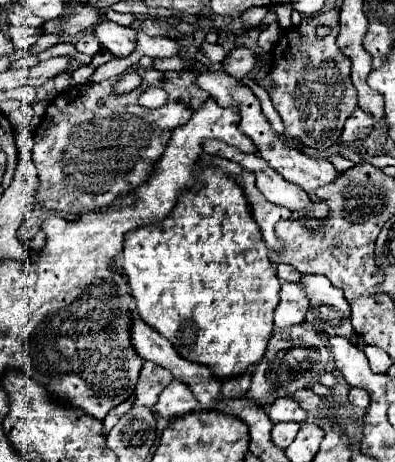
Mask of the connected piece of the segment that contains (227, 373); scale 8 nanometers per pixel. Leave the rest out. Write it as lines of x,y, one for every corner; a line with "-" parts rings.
209,168
209,170
201,172
195,178
195,182
187,190
183,190
179,194
173,212
165,220
139,226
139,228
129,230
125,234
125,246
123,246
123,256
119,258
119,266
123,268
123,272
129,278
129,286
133,290
133,298
137,302
137,312
143,318
143,322
147,322
151,328
155,328
167,340
171,340
171,344
175,346
175,350
183,358
187,358
191,362
197,362
197,364
209,366
213,370
213,374
217,378
221,378
221,380
227,380
231,376
239,376
249,366
259,364
259,360
263,358
263,352
267,350
271,332
273,332
273,312
275,312
277,302
279,302
279,286
281,284
279,284
279,278
275,274
275,268
273,268
273,264
269,260
269,248
265,246
263,236
261,236
261,230
259,230
259,226
257,226
251,210
249,210
249,200
245,198
241,184
233,176
225,174
219,168

